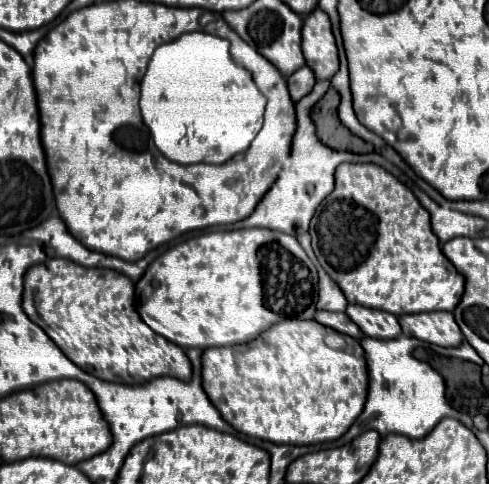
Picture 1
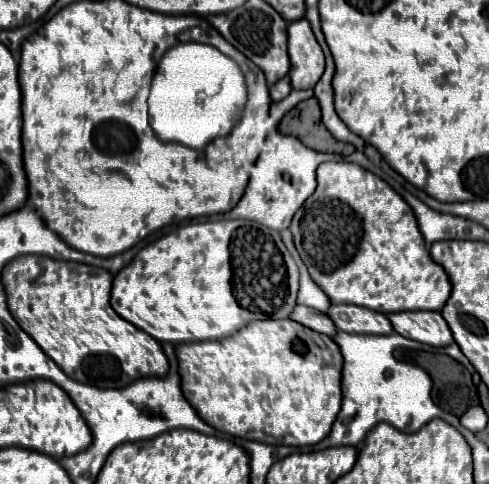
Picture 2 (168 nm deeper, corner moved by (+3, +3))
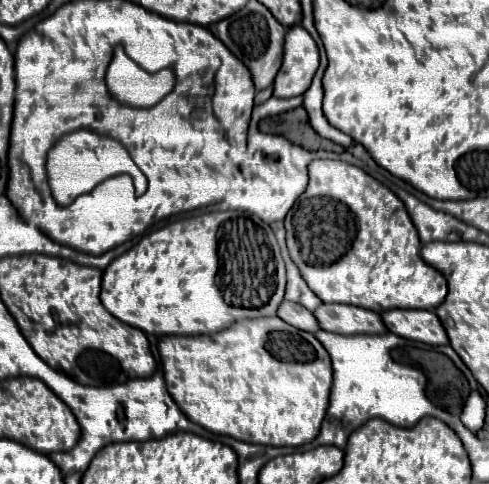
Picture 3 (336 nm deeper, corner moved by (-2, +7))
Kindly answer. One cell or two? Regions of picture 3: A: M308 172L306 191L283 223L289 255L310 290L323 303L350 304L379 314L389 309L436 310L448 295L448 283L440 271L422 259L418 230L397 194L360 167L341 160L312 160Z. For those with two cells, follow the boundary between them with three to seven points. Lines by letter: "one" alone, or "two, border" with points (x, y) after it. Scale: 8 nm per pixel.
A: one

